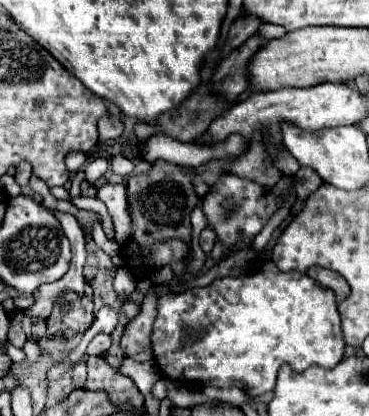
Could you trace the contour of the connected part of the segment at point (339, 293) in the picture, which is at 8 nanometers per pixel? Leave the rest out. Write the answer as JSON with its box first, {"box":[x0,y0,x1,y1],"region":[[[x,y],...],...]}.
{"box":[307,266,351,302],"region":[[[315,266],[315,268],[311,268],[307,274],[309,274],[313,280],[317,280],[321,286],[335,290],[335,296],[337,296],[339,302],[343,302],[343,300],[349,296],[349,292],[351,292],[347,280],[345,280],[341,274],[333,272],[333,270],[325,270],[325,268]]]}

